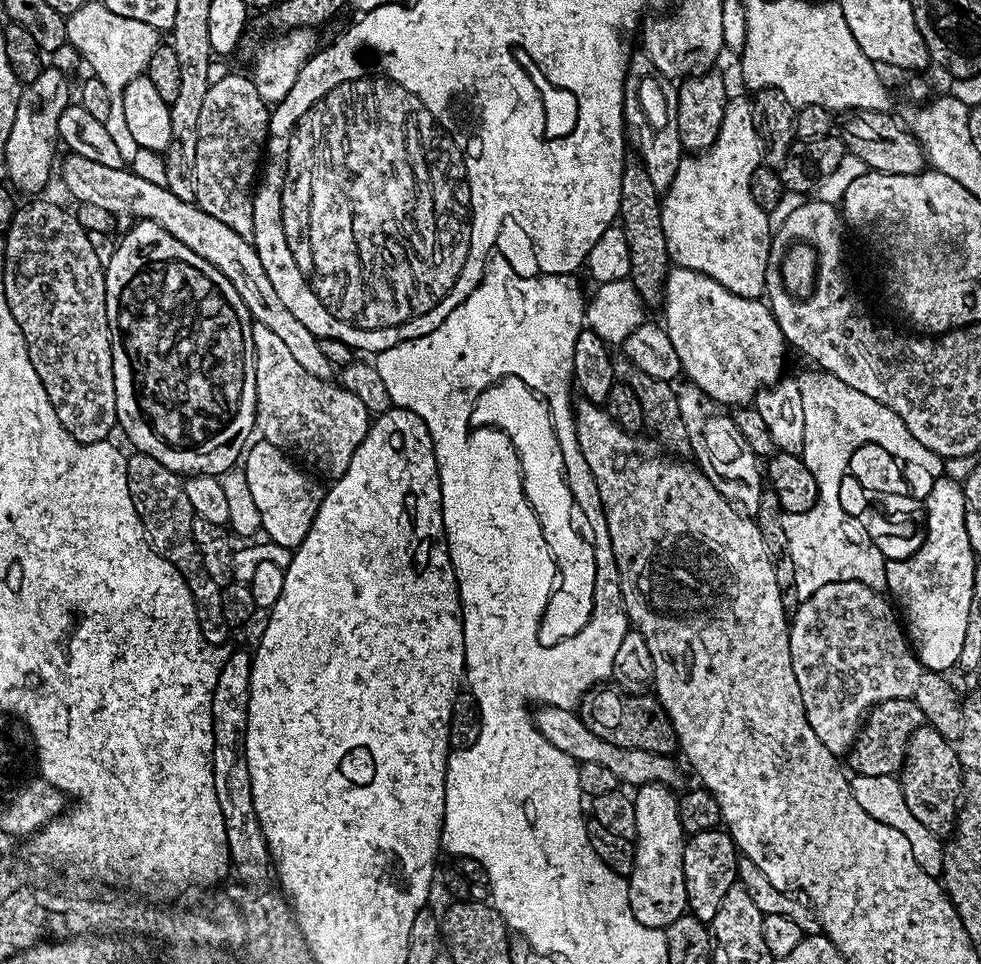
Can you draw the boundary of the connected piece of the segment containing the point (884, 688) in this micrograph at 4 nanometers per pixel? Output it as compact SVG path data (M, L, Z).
M839 580L822 586L810 599L800 601L791 613L788 629L790 662L794 666L794 678L798 678L806 722L810 722L822 746L826 746L826 750L830 750L837 758L843 757L852 748L865 716L877 704L916 695L922 669L909 637L898 616L896 621L891 607L893 605L889 597L877 589L857 580Z

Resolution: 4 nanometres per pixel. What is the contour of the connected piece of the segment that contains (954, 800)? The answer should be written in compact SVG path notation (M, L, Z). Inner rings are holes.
M927 726L914 730L898 779L906 806L910 806L910 814L914 814L914 818L918 818L918 822L922 822L922 826L934 835L947 837L956 823L956 813L960 811L964 791L962 766L958 762L955 743L942 738L938 730Z

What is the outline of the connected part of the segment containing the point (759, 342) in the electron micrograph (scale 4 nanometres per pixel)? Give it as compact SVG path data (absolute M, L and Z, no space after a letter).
M672 266L664 280L663 308L662 327L674 342L681 373L717 404L751 405L759 389L785 375L786 341L763 299L747 300L706 274Z

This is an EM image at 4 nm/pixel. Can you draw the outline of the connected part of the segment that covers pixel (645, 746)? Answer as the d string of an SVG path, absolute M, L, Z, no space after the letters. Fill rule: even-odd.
M612 686L591 688L580 699L578 715L590 734L598 734L598 738L606 738L606 742L630 750L650 750L663 756L677 751L676 731L655 695L625 694L615 687L608 687Z

